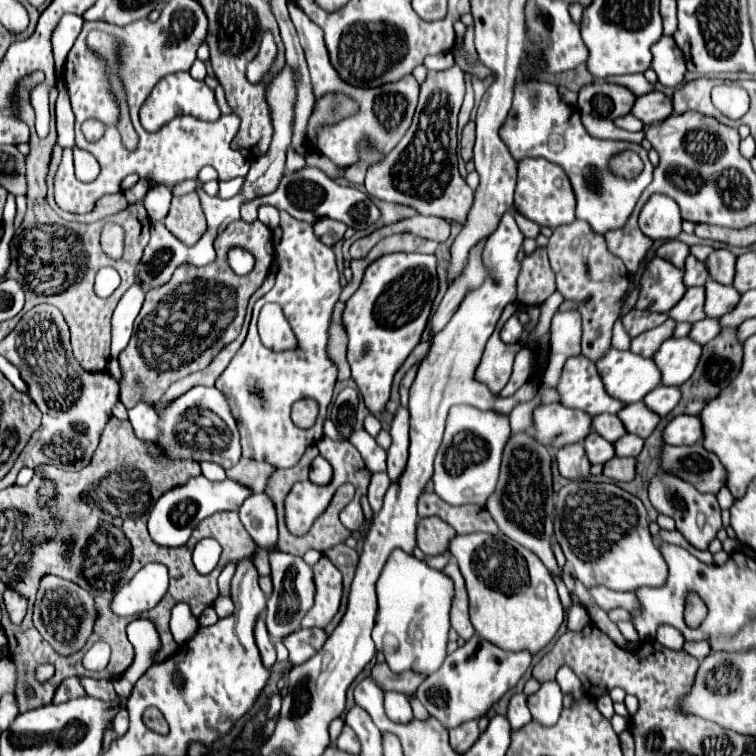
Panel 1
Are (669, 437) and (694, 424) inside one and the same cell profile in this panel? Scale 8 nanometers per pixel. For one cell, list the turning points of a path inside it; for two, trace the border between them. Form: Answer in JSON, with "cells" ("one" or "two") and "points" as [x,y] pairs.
{"cells":"one","points":[[679,423]]}

